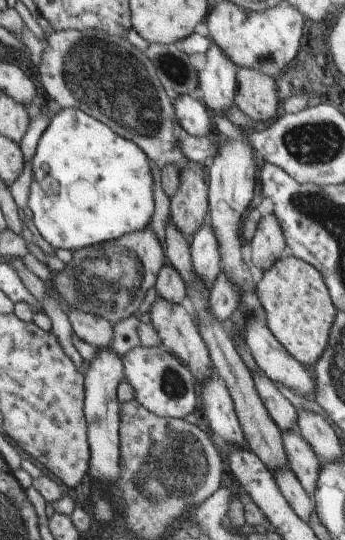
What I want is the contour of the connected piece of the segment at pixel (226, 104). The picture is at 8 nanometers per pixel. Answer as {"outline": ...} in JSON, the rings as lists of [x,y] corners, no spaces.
{"outline":[[[215,43],[209,45],[205,57],[203,69],[196,73],[201,95],[199,100],[205,108],[225,116],[234,103],[237,67]]]}

